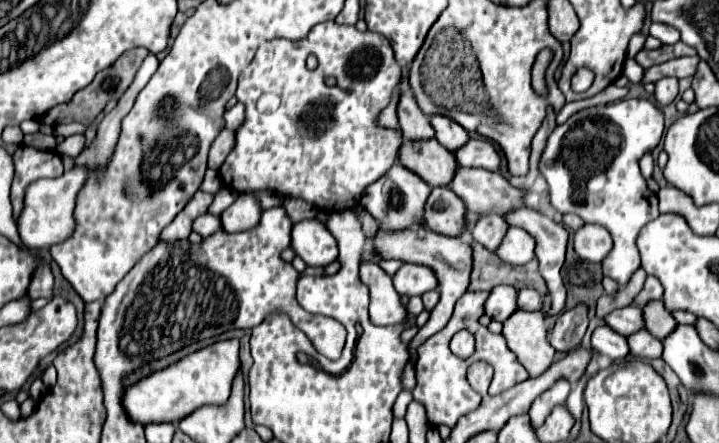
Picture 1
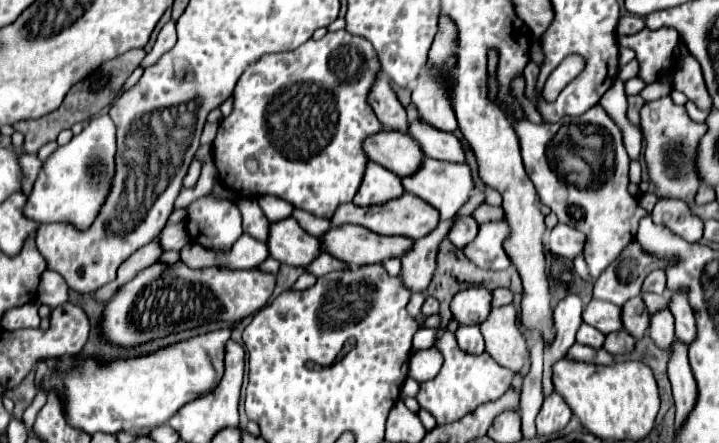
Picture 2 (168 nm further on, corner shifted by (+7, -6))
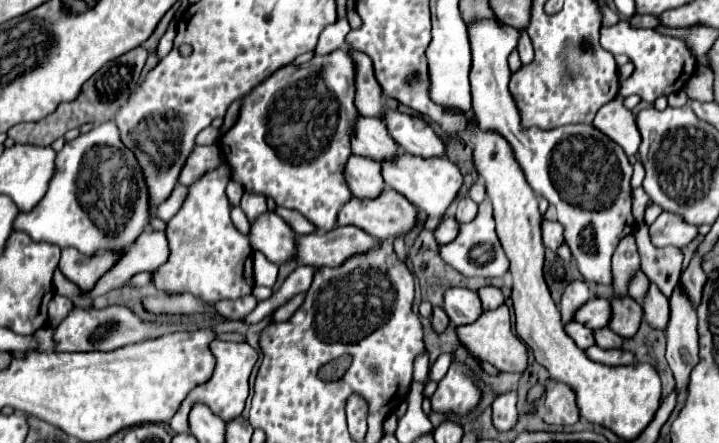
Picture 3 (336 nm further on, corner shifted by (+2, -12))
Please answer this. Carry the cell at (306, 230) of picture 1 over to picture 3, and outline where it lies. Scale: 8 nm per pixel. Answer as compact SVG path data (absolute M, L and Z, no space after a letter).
M264 212L260 220L252 222L250 242L254 250L260 250L274 264L296 258L296 232L274 212Z

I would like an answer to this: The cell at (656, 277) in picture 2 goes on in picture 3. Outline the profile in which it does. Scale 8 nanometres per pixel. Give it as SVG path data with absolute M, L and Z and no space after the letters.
M662 250L658 258L642 258L642 270L650 282L656 284L666 298L670 298L682 274L682 252Z

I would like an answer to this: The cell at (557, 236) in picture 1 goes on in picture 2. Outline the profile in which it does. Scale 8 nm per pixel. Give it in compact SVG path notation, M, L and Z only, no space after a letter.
M481 204L473 210L471 214L477 222L491 222L491 220L503 220L503 210L489 206L489 204Z

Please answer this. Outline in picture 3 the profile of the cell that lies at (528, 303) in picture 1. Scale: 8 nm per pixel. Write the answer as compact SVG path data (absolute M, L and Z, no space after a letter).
M486 286L486 288L480 288L478 294L480 294L480 300L484 304L484 310L496 310L498 306L504 304L504 294L500 288Z

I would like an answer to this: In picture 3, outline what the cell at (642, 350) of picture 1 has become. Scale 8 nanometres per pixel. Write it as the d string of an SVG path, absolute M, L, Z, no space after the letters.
M602 328L602 330L596 330L594 332L596 336L596 344L604 350L610 350L610 348L622 348L622 336L618 336L616 332L612 332L610 328Z

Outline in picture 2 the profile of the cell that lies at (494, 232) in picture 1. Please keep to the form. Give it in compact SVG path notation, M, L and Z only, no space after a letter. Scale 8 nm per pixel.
M455 216L447 238L457 248L463 248L465 244L469 244L475 238L475 234L477 234L477 222L471 216Z

